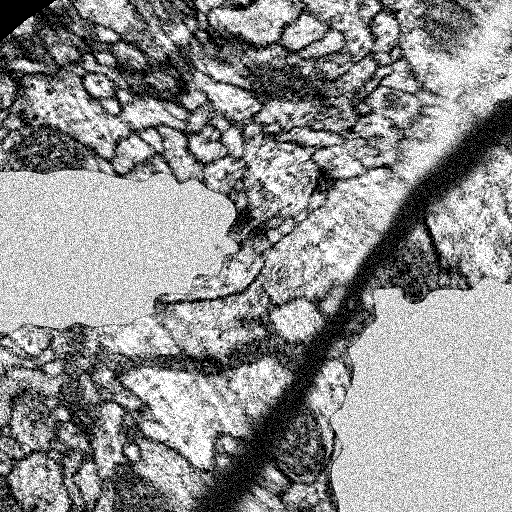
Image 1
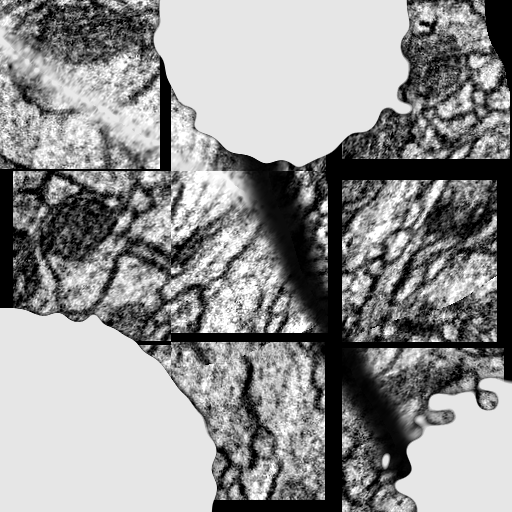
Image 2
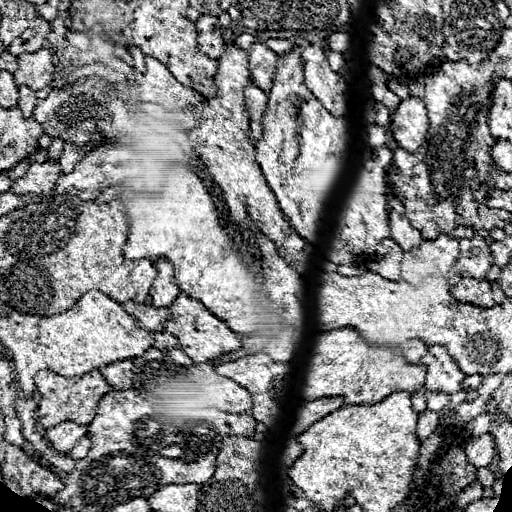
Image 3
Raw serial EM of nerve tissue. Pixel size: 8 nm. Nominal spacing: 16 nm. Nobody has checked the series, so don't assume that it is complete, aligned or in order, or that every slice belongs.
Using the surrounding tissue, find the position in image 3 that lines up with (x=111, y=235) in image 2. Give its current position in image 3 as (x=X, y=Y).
(x=189, y=368)

